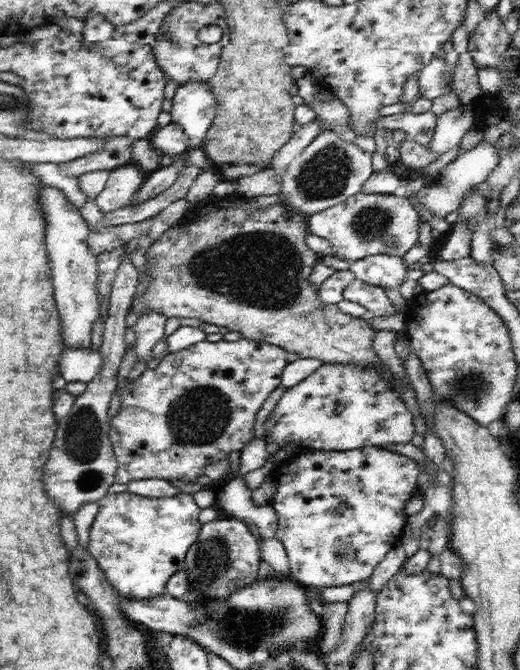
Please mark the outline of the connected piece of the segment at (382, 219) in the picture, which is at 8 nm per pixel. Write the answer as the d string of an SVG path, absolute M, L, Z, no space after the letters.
M356 193L338 204L325 208L322 212L309 215L310 232L326 238L340 258L349 262L362 260L374 255L403 257L418 242L418 232L422 220L412 202L402 194L362 194Z

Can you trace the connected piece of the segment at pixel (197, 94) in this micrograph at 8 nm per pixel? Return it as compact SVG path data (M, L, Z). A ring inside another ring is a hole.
M188 83L173 96L172 123L182 127L189 149L202 147L217 115L217 104L207 84Z

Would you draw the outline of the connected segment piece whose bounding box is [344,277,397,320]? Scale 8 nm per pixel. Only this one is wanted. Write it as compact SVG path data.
M358 277L344 289L346 300L358 302L367 308L368 316L374 319L384 319L397 314L396 308L388 293L378 285L371 285Z

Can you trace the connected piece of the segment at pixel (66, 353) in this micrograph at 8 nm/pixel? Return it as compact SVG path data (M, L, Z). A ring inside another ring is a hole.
M64 347L59 369L67 382L90 382L98 372L100 362L99 351L93 351L91 347L85 348L83 351L74 351Z

